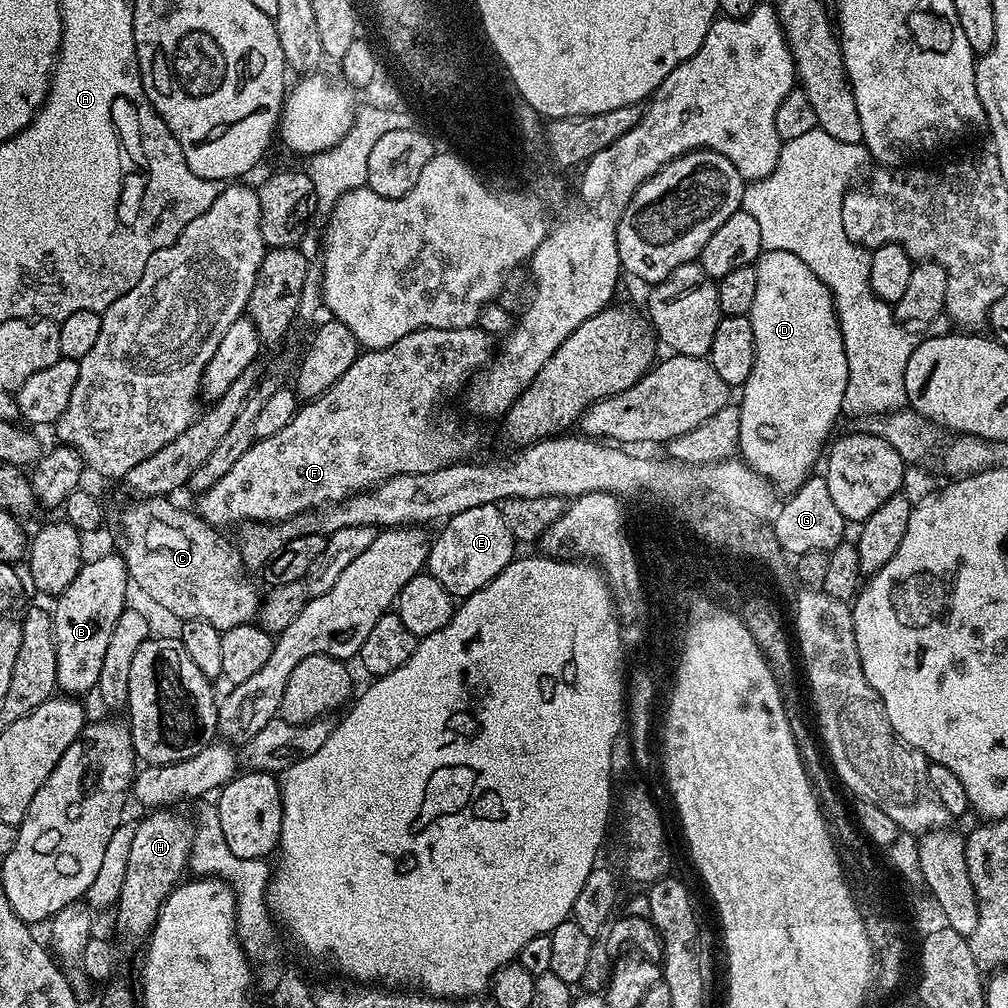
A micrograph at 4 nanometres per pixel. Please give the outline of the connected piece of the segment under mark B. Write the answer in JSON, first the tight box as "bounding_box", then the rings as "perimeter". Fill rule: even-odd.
{"bounding_box":[51,555,130,698],"perimeter":[[[111,555],[81,563],[74,582],[70,582],[70,586],[66,586],[66,590],[55,597],[56,608],[51,609],[56,686],[69,698],[83,697],[83,692],[91,693],[95,689],[98,674],[102,674],[106,646],[110,646],[110,634],[114,634],[114,626],[126,607],[124,595],[130,589],[128,571],[120,555]]]}

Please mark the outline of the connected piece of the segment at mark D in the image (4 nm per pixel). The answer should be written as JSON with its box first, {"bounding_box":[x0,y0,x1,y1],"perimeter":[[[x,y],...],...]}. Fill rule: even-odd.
{"bounding_box":[738,250,848,494],"perimeter":[[[786,250],[761,251],[754,267],[758,274],[758,287],[754,294],[754,306],[747,314],[754,326],[754,370],[750,370],[750,378],[746,378],[742,385],[741,392],[744,393],[738,399],[738,452],[744,463],[760,476],[765,476],[777,493],[791,494],[813,475],[815,468],[812,467],[819,460],[821,463],[829,443],[828,435],[844,411],[848,381],[846,346],[842,346],[842,330],[830,290],[822,278],[818,278],[818,274],[802,262],[802,258],[786,254]]]}

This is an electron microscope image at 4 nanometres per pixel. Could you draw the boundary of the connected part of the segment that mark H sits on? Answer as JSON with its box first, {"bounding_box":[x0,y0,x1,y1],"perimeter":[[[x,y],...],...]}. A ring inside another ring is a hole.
{"bounding_box":[114,810,197,941],"perimeter":[[[152,810],[147,815],[136,825],[122,890],[114,905],[116,928],[128,940],[143,941],[151,933],[166,898],[189,867],[189,852],[195,842],[197,825],[180,810]]]}

